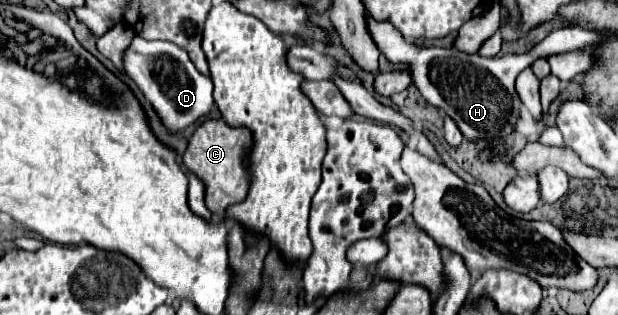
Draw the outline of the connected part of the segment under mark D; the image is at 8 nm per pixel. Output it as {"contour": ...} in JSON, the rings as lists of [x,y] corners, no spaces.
{"contour":[[[134,35],[132,43],[122,55],[122,63],[126,73],[136,81],[144,97],[152,103],[170,131],[182,131],[202,115],[210,113],[214,103],[212,79],[202,75],[190,61],[188,53],[178,45],[168,41],[148,41],[140,35]]]}

